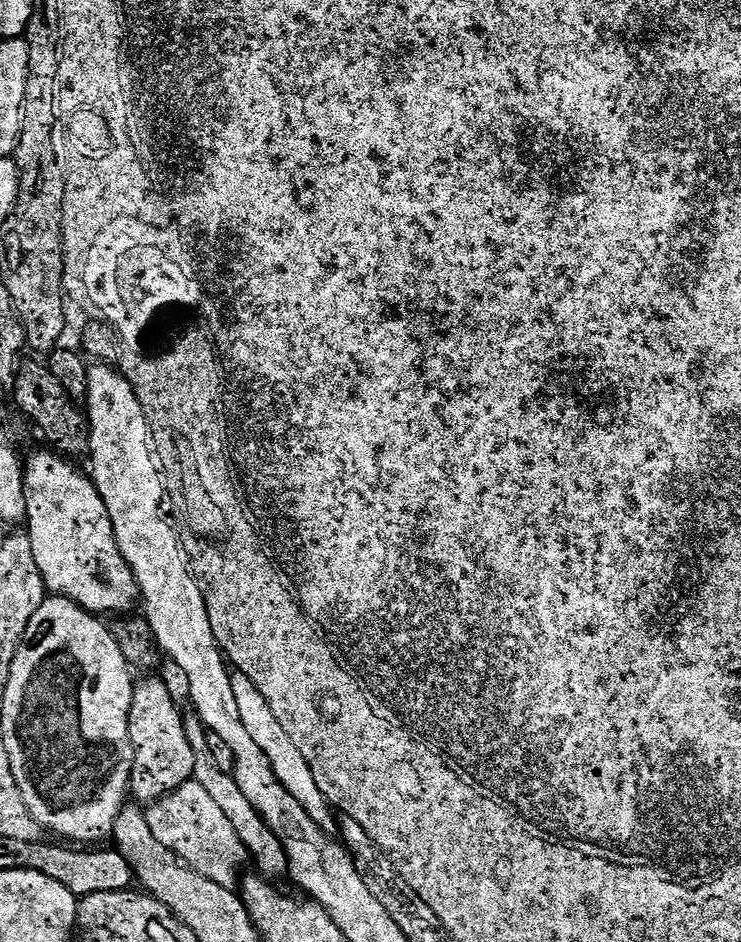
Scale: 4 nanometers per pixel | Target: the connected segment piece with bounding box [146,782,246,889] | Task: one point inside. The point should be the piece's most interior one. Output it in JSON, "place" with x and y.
{"place":[187,821]}

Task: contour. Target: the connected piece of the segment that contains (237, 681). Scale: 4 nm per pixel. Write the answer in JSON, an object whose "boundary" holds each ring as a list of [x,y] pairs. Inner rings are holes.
{"boundary":[[[233,671],[231,676],[234,700],[237,703],[238,714],[241,715],[242,726],[247,734],[270,759],[271,769],[274,770],[275,777],[280,784],[285,786],[287,792],[298,802],[302,803],[302,808],[310,814],[310,818],[328,836],[337,837],[339,835],[338,820],[328,803],[328,800],[318,790],[318,784],[313,778],[314,772],[310,770],[306,758],[299,752],[298,746],[290,739],[290,734],[279,725],[278,718],[273,714],[270,704],[266,698],[262,697],[261,691],[246,677],[238,671]]]}

